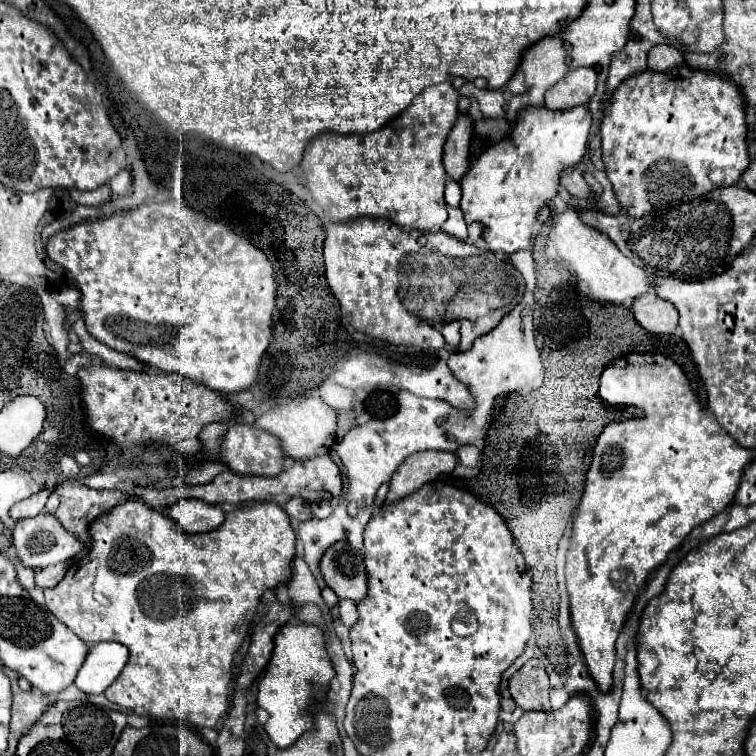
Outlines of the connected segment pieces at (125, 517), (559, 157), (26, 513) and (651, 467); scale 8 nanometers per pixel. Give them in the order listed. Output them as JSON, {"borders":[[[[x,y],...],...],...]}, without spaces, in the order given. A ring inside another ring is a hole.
{"borders":[[[[127,501],[121,505],[115,505],[109,513],[99,515],[91,527],[89,527],[89,535],[91,535],[91,549],[89,553],[79,559],[65,575],[65,579],[53,587],[53,589],[45,589],[45,603],[49,607],[49,611],[53,611],[71,631],[75,631],[87,645],[95,645],[99,641],[119,641],[123,645],[129,647],[131,657],[127,667],[123,669],[123,673],[115,679],[115,683],[105,691],[105,697],[119,705],[125,711],[133,711],[139,717],[155,717],[155,719],[183,719],[193,727],[209,727],[209,729],[217,729],[221,717],[229,711],[231,705],[231,681],[235,677],[235,653],[239,651],[241,643],[245,641],[249,627],[253,623],[253,619],[259,613],[259,603],[261,603],[261,595],[267,589],[275,589],[281,583],[287,583],[291,579],[291,563],[295,557],[295,531],[291,529],[289,523],[289,515],[273,501],[259,501],[251,507],[239,507],[231,513],[227,513],[225,523],[205,535],[185,535],[183,531],[179,531],[177,523],[147,507],[141,501]]],[[[583,105],[565,111],[529,107],[519,113],[511,133],[483,151],[471,163],[471,171],[459,181],[463,189],[461,211],[465,223],[481,223],[481,237],[489,249],[499,255],[527,249],[527,235],[533,235],[541,207],[547,207],[559,195],[561,173],[581,165],[593,121],[589,109]]],[[[43,489],[43,491],[35,493],[35,495],[31,495],[29,499],[23,499],[23,501],[19,501],[17,505],[13,505],[11,511],[9,511],[9,515],[11,515],[15,521],[17,521],[19,517],[33,517],[33,515],[37,515],[37,513],[43,511],[47,497],[49,497],[49,491]]],[[[631,353],[609,363],[601,375],[599,397],[608,404],[635,406],[645,413],[641,419],[613,423],[599,435],[593,449],[593,463],[587,471],[585,495],[581,497],[573,519],[571,547],[565,565],[567,591],[571,599],[571,625],[577,635],[577,643],[599,691],[609,693],[613,685],[611,673],[615,667],[615,641],[637,597],[637,589],[641,589],[651,571],[667,559],[667,555],[691,533],[693,527],[713,519],[731,505],[739,477],[749,465],[753,451],[741,447],[727,431],[723,431],[723,427],[719,427],[713,415],[701,407],[681,367],[661,353]],[[617,571],[633,573],[635,587],[631,587],[631,591],[615,587],[613,575]]]]}

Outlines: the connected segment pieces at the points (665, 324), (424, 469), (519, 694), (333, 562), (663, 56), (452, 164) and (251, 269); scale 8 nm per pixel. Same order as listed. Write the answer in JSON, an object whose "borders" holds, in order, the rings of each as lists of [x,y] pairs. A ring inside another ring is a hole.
{"borders":[[[[653,291],[635,299],[633,315],[649,333],[669,335],[677,329],[677,311],[673,303],[659,299]]],[[[423,451],[407,457],[391,477],[385,503],[399,501],[443,473],[451,473],[457,457],[447,451]]],[[[529,659],[509,681],[509,693],[523,711],[551,711],[550,681],[545,665]]],[[[347,541],[333,543],[319,561],[323,579],[339,599],[359,601],[367,595],[367,571],[361,551],[353,549]]],[[[657,45],[649,51],[649,69],[653,71],[669,71],[683,63],[683,53],[671,45]]],[[[459,113],[457,121],[447,135],[447,143],[443,145],[443,167],[447,175],[459,181],[469,169],[469,139],[471,139],[473,121],[467,113]]],[[[185,201],[145,203],[145,205],[139,205],[139,207],[129,209],[129,211],[119,211],[119,213],[113,213],[109,217],[99,217],[95,221],[81,221],[73,227],[67,227],[67,229],[63,229],[47,239],[45,251],[47,251],[47,257],[51,261],[65,267],[73,275],[73,279],[77,281],[77,289],[81,293],[79,309],[83,313],[87,331],[91,331],[91,335],[95,335],[95,339],[107,343],[111,349],[127,353],[127,355],[139,359],[141,363],[153,365],[161,371],[181,373],[183,377],[197,381],[197,383],[203,383],[209,389],[219,391],[219,393],[243,391],[243,389],[249,389],[257,381],[261,357],[271,341],[273,307],[275,307],[275,291],[277,291],[275,269],[269,263],[267,255],[259,247],[255,247],[245,235],[235,233],[227,223],[215,221],[211,217],[203,217],[201,211],[189,207]]]]}

